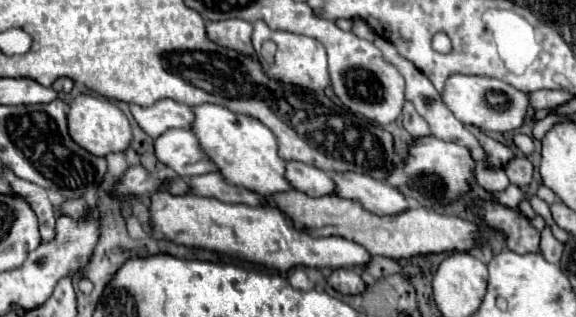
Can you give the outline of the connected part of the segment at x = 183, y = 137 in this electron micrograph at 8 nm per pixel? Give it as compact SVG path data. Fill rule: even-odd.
M168 130L160 138L156 138L154 148L158 160L174 168L180 178L218 172L216 164L204 154L198 138L190 130Z

